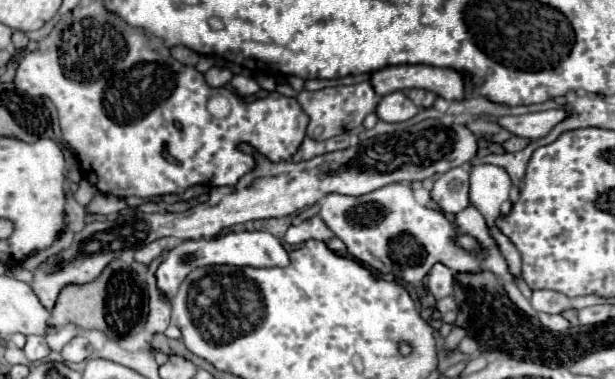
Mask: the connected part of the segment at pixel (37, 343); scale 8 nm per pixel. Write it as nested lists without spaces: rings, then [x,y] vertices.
[[[30,335],[28,341],[26,341],[26,347],[24,347],[24,353],[26,353],[26,357],[32,363],[46,359],[50,355],[50,347],[46,343],[46,337],[42,337],[42,335]]]

